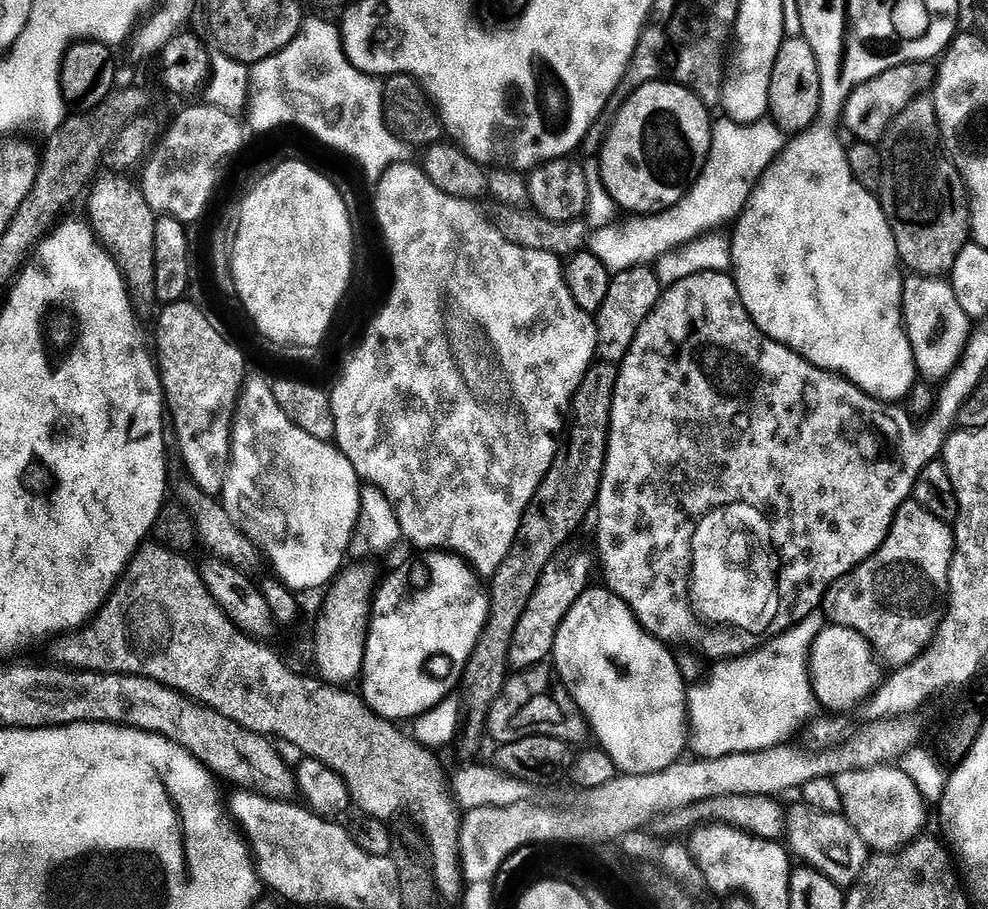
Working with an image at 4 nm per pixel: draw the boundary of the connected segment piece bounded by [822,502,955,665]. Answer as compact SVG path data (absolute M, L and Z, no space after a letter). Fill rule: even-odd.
M905 502L892 519L892 528L882 546L857 568L827 585L822 612L832 624L858 630L872 644L877 657L885 665L892 664L896 656L892 644L904 644L903 663L909 665L931 646L946 613L948 575L955 554L953 529L943 520L934 518L915 502ZM868 588L868 592L864 592ZM860 600L876 600L892 612L880 612L880 620L864 620L856 608L864 608Z

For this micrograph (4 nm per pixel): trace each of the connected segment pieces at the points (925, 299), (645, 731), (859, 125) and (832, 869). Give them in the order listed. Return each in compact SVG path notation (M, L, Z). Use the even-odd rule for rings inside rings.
M911 275L904 281L904 326L914 350L917 373L921 379L936 382L949 379L959 364L972 333L972 322L958 306L951 283L944 278Z
M599 586L600 588L589 587L569 608L569 612L565 614L564 620L558 626L556 641L552 647L550 657L551 663L554 665L554 671L558 677L559 683L563 684L568 692L574 698L574 702L580 707L580 712L588 720L588 727L593 737L597 736L600 739L599 747L608 755L621 773L629 776L648 776L655 772L666 770L671 764L679 761L685 754L686 749L690 744L690 725L688 723L688 688L686 681L680 676L680 666L677 657L671 656L667 652L665 645L656 637L651 636L636 620L635 613L629 608L625 600L607 587Z
M928 62L902 64L870 78L865 84L859 84L853 92L850 92L848 100L844 103L843 127L845 129L848 127L856 135L857 141L879 141L891 126L892 120L910 107L920 96L919 92L927 90L931 80L933 82L934 68L932 67L933 65Z
M797 806L787 813L786 844L801 856L807 867L815 868L826 878L841 886L851 886L864 873L870 859L867 842L856 833L854 826L843 815L828 816L812 808Z

